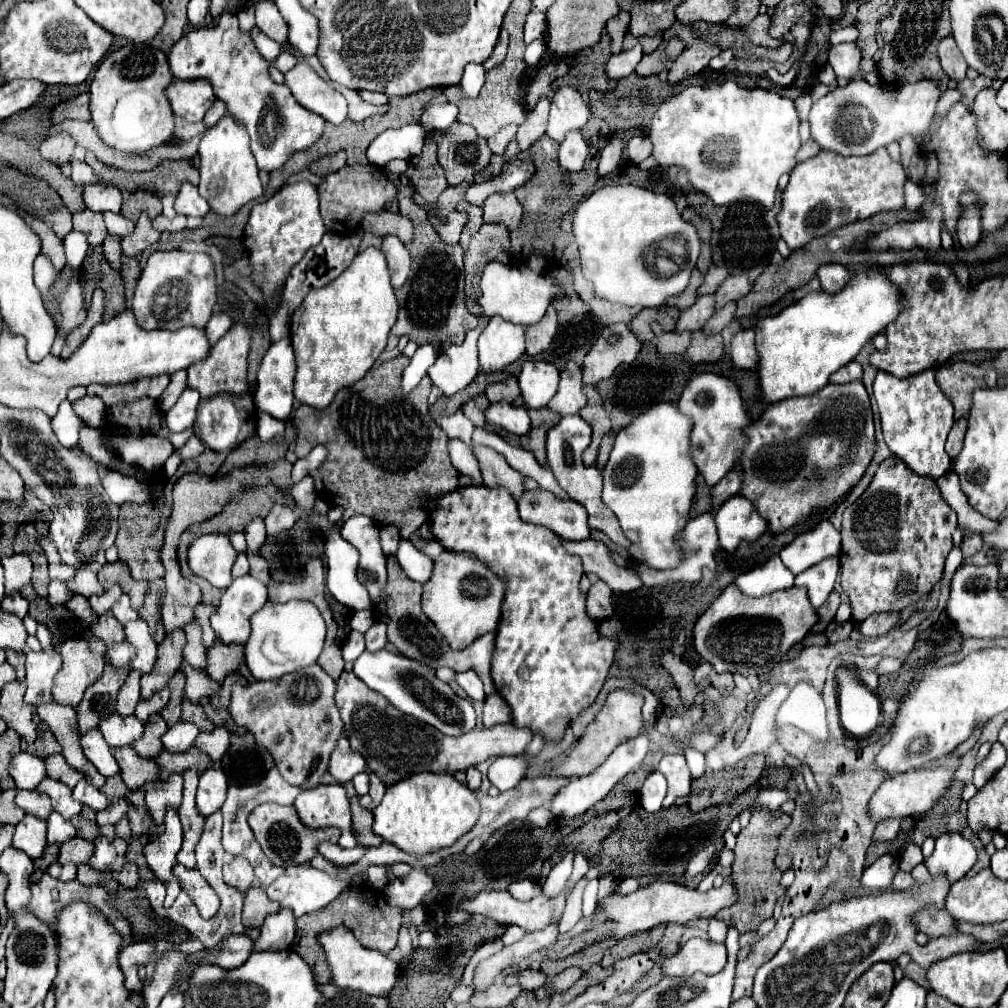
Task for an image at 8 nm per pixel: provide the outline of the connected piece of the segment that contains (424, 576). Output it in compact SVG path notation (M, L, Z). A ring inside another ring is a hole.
M407 539L401 541L395 557L399 561L399 567L411 581L417 581L417 583L429 581L429 573L433 573L433 561L423 553L419 553Z

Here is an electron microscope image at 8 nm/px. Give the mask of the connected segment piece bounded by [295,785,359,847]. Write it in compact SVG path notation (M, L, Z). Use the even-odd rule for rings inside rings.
M317 785L315 789L301 791L299 797L295 799L295 809L297 809L301 821L305 821L305 825L309 825L311 829L323 829L325 825L339 827L343 831L341 833L341 847L357 847L359 845L353 831L351 831L349 799L347 799L343 785Z

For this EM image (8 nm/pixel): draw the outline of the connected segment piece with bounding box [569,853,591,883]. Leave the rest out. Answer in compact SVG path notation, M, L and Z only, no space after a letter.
M577 853L577 855L575 855L575 869L573 869L573 875L571 875L569 883L577 883L589 869L591 869L589 857L585 857L583 853Z

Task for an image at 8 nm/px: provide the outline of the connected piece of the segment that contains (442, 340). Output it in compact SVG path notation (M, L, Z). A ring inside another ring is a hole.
M387 173L385 175L397 185L399 213L413 221L413 239L405 245L411 253L411 273L403 287L395 291L399 299L399 317L393 325L393 335L409 335L417 345L431 343L437 351L445 351L453 343L461 343L465 333L477 327L479 319L471 315L465 307L465 271L463 271L463 249L459 245L447 245L441 241L437 231L427 219L427 211L413 203L411 195L415 193L413 183L401 179L401 175Z

